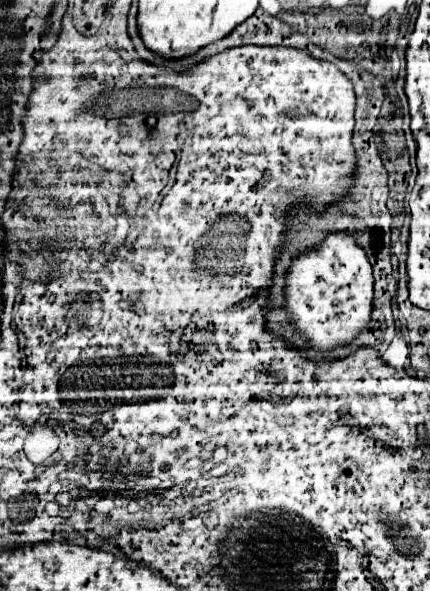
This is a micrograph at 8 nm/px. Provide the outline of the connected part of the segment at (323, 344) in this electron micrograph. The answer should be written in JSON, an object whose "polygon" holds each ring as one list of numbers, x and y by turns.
{"polygon":[[332,233,326,241,312,249,308,255,294,259,290,273,286,275,286,311,296,317,298,331,308,337,314,351,330,351,338,343,352,341,364,327,370,323,372,313,372,265,362,247,354,243,354,235,348,233]]}

